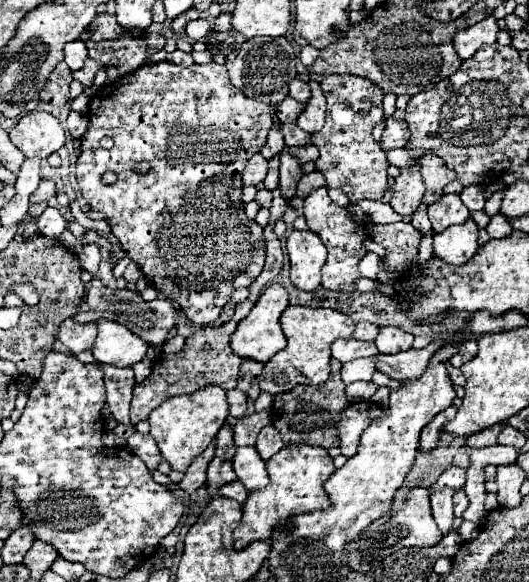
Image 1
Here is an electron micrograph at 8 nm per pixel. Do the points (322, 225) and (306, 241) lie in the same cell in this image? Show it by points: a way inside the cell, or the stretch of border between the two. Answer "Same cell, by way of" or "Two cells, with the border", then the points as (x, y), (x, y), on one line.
Two cells, with the border (309, 229), (319, 236), (319, 239), (322, 240), (327, 248), (327, 260), (321, 271), (321, 285)

